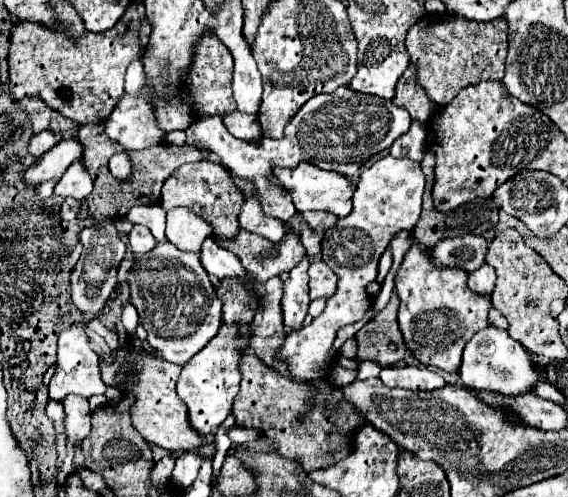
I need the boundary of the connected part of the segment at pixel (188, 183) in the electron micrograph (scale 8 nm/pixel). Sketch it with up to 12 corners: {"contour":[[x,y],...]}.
{"contour":[[186,163],[162,185],[166,211],[184,207],[234,239],[244,203],[230,171]]}

